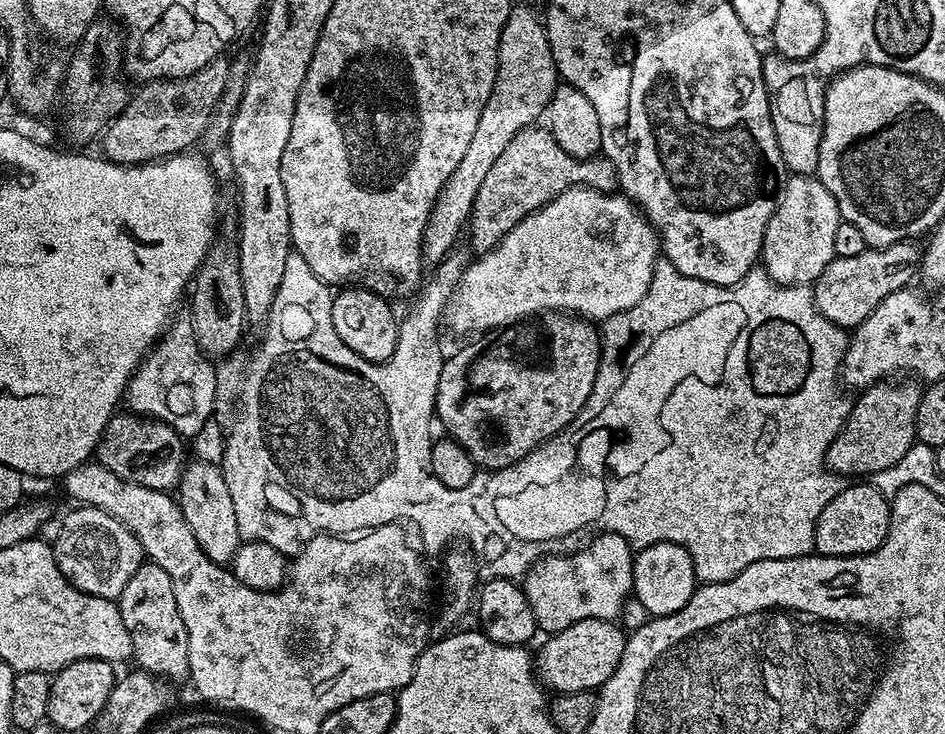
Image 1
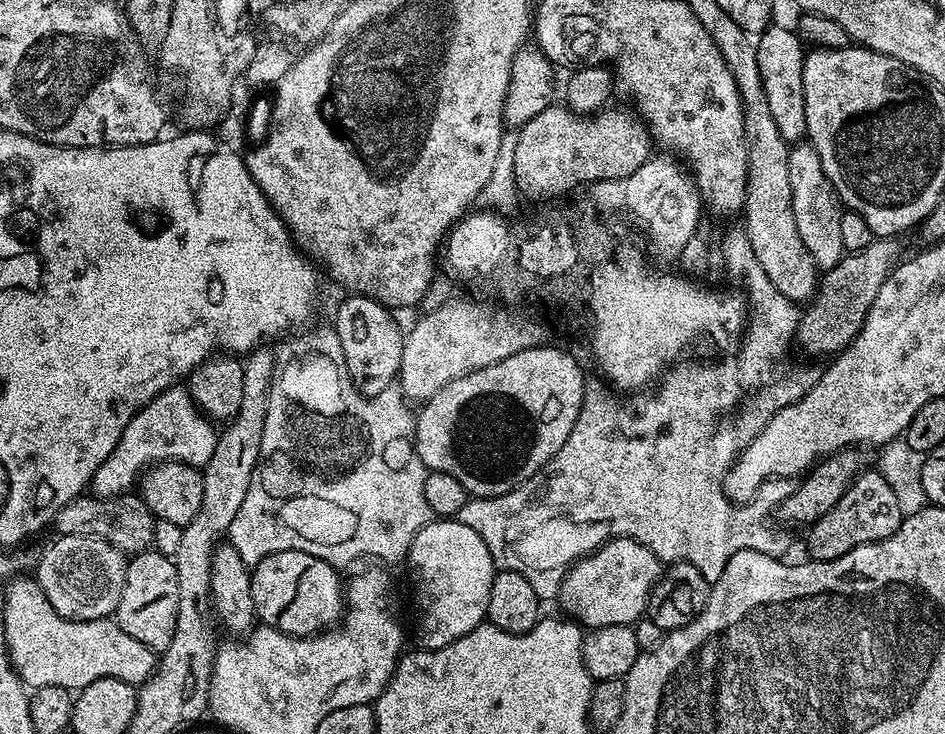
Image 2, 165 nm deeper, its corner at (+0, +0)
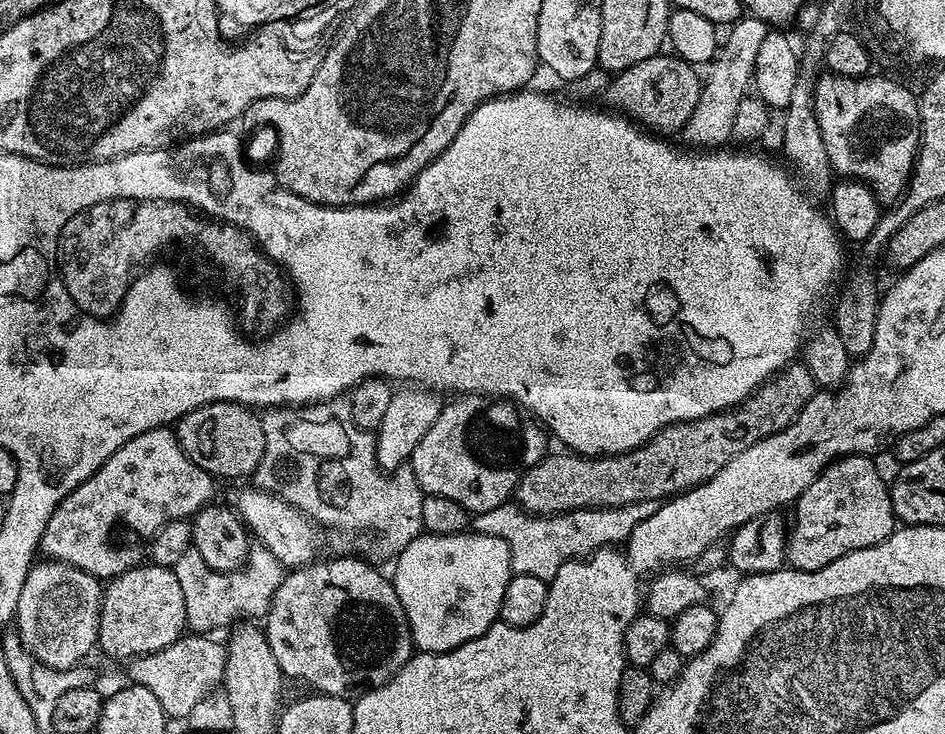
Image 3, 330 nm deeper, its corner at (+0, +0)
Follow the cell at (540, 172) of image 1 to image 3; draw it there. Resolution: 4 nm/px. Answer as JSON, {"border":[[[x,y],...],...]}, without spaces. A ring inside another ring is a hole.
{"border":[[[657,54],[615,73],[604,92],[609,109],[623,114],[653,134],[679,133],[690,122],[694,106],[698,106],[702,76],[693,65],[675,54]]]}

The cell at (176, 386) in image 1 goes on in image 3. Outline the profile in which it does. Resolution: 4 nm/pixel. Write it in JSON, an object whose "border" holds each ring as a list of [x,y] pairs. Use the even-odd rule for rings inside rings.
{"border":[[[171,427],[146,430],[119,448],[86,482],[82,482],[59,504],[42,534],[40,552],[45,557],[59,560],[89,572],[107,582],[126,570],[139,568],[146,560],[146,545],[156,537],[156,531],[171,520],[188,520],[201,508],[213,503],[217,481],[202,470],[182,450]]]}

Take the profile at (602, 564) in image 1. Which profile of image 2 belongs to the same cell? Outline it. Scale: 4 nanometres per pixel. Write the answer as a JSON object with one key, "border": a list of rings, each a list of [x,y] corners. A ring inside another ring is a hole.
{"border":[[[625,536],[604,541],[595,552],[581,556],[565,571],[558,603],[585,629],[635,625],[648,610],[648,599],[662,575],[662,562],[646,546]]]}

